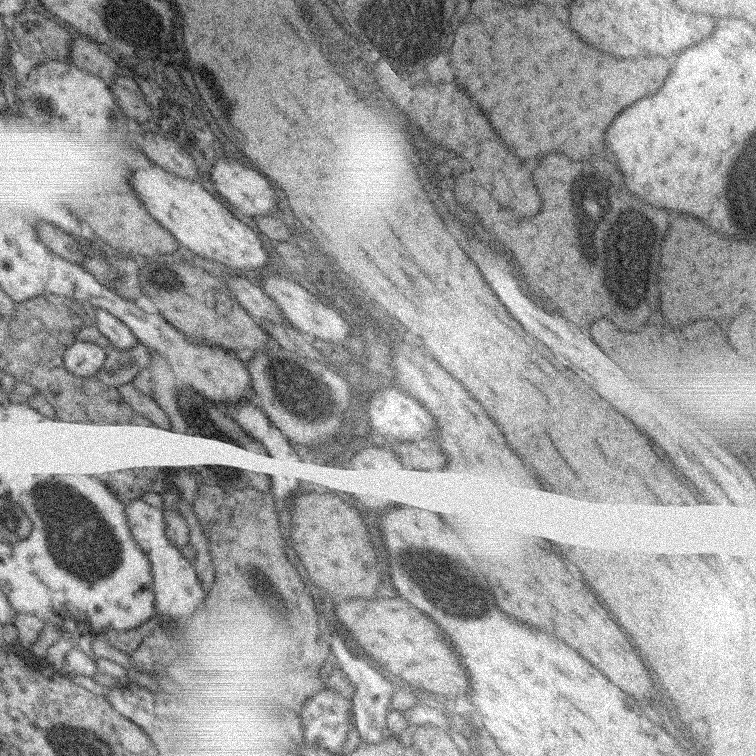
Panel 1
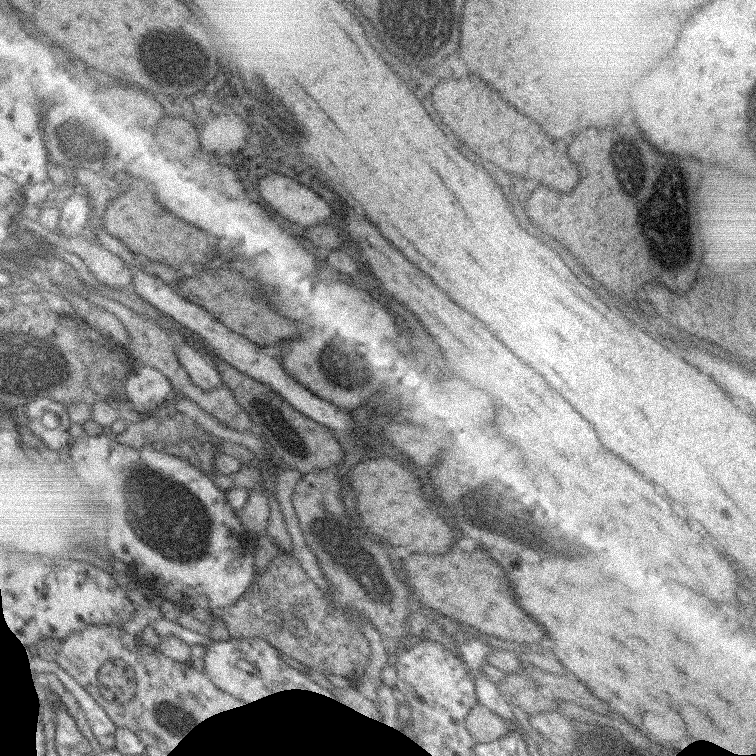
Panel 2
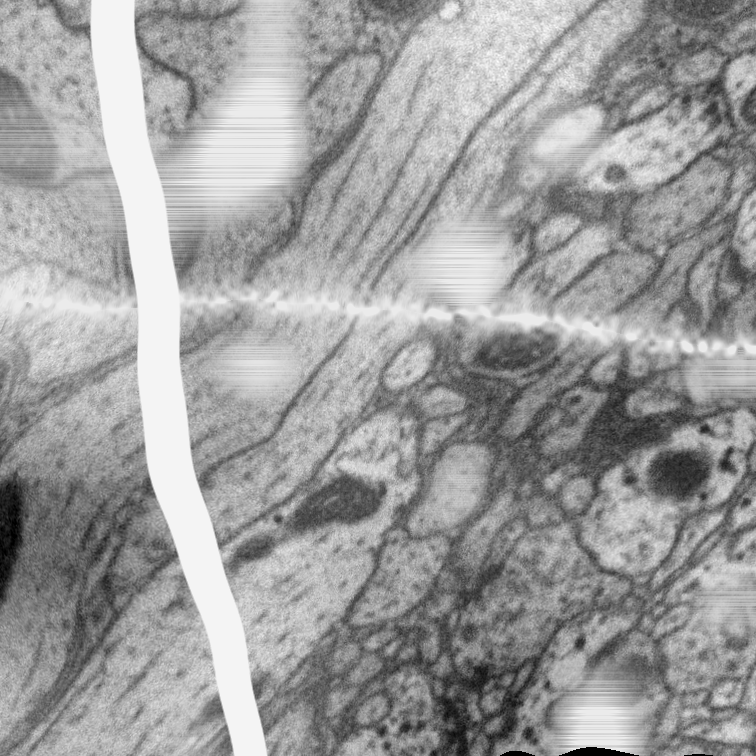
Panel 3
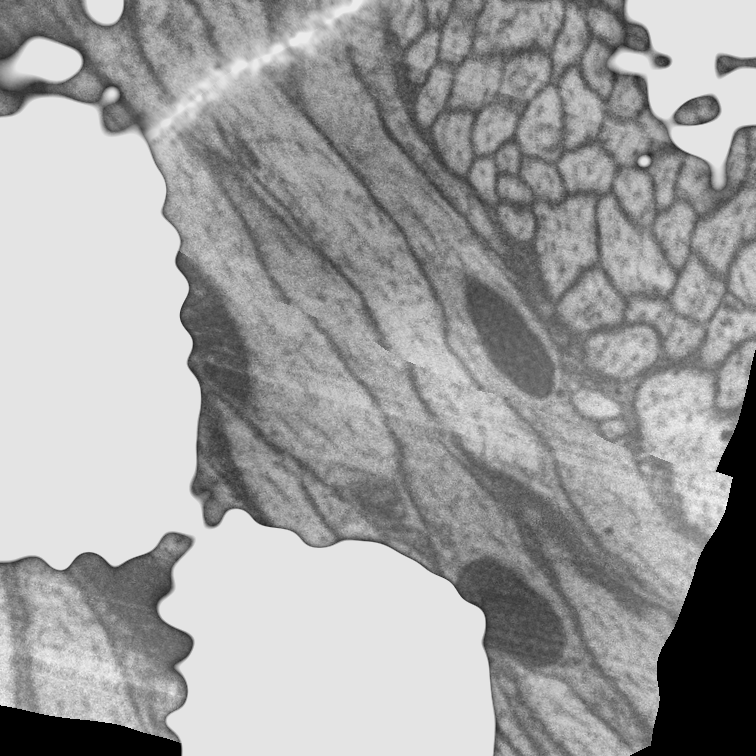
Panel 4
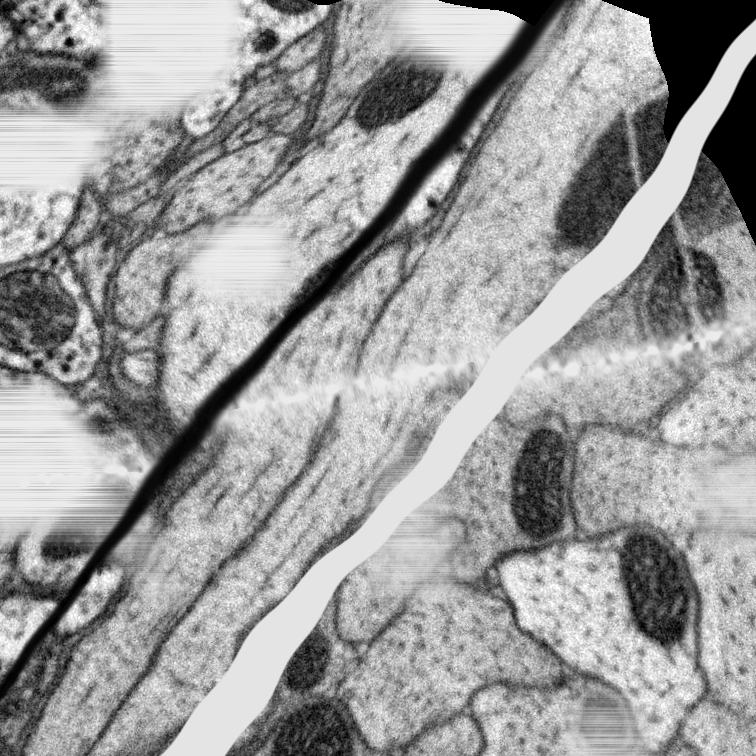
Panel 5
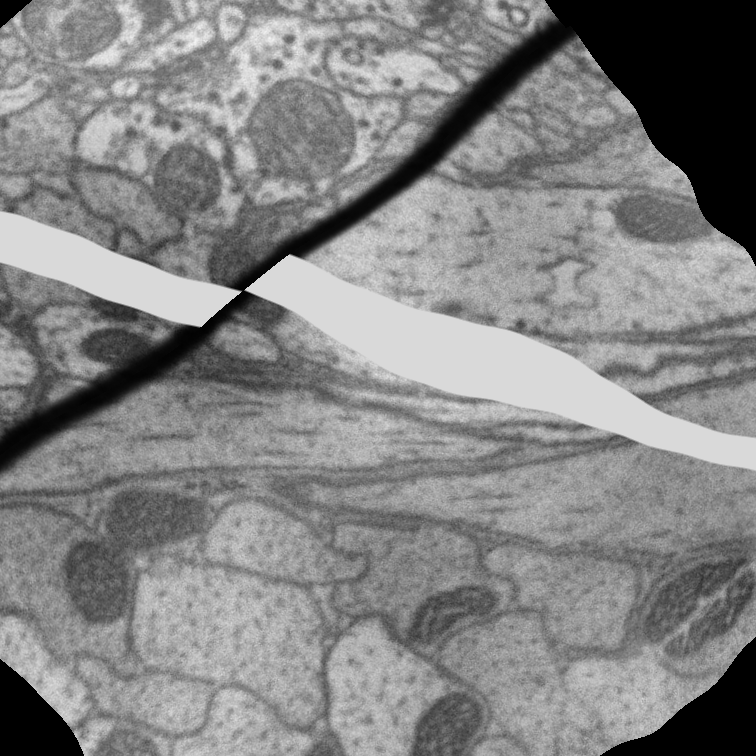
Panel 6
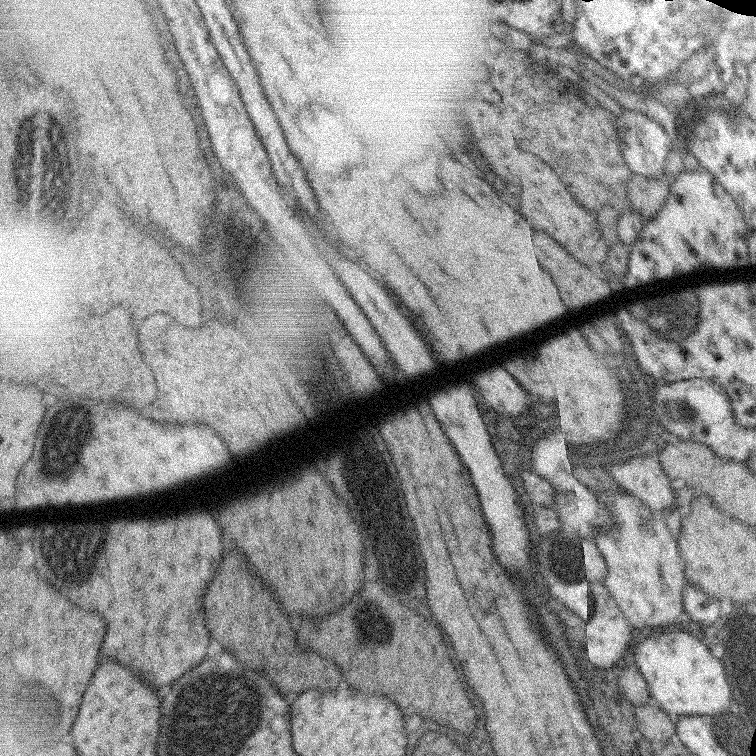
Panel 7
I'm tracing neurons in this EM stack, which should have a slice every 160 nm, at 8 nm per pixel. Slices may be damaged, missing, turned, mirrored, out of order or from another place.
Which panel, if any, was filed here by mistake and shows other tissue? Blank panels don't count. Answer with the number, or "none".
4

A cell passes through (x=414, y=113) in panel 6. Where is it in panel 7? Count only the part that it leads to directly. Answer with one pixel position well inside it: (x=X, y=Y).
(x=648, y=194)

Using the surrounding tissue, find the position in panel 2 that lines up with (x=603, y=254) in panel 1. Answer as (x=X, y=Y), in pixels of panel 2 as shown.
(x=648, y=193)

